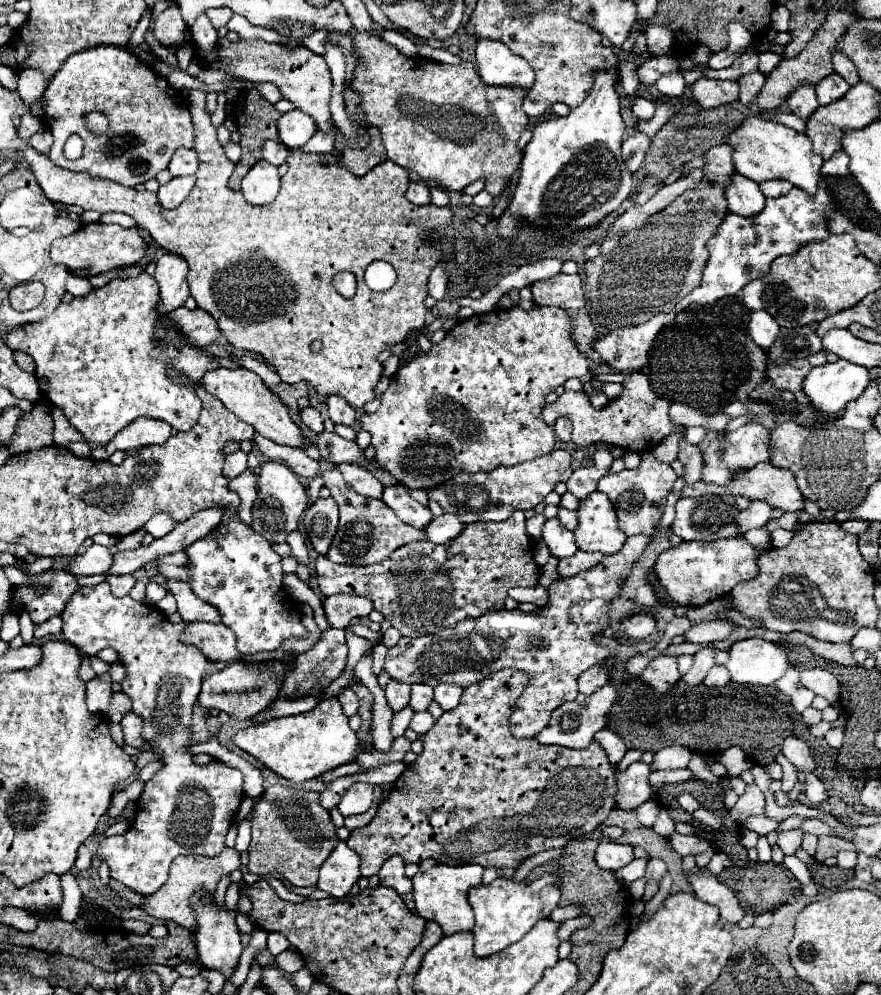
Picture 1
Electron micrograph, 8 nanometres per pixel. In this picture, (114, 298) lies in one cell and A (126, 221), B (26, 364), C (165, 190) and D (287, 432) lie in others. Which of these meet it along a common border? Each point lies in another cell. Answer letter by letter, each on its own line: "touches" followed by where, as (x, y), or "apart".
A: apart
B: touches (30, 356)
C: apart
D: touches (206, 371)

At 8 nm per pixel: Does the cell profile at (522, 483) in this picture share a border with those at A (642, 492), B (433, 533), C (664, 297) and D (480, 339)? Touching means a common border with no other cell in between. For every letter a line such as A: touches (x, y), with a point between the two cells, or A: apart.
A: apart
B: touches (457, 515)
C: apart
D: touches (492, 469)

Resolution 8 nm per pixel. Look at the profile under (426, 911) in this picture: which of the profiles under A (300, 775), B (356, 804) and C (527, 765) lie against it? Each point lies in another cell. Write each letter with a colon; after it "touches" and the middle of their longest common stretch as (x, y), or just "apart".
A: apart
B: apart
C: touches (461, 864)

